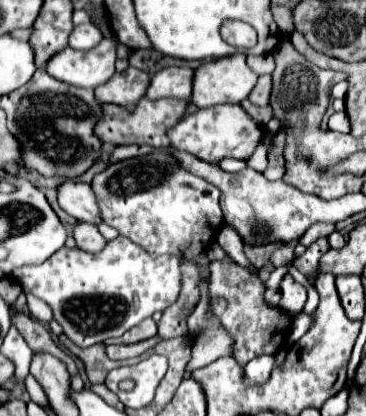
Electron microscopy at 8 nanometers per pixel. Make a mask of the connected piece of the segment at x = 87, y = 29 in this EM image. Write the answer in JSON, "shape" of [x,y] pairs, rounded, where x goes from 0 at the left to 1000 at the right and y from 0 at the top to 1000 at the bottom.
{"shape":[[[238,53],[227,63],[205,63],[199,67],[199,77],[189,87],[189,111],[205,115],[205,120],[249,120],[276,96],[281,96],[276,72],[254,53]]]}

